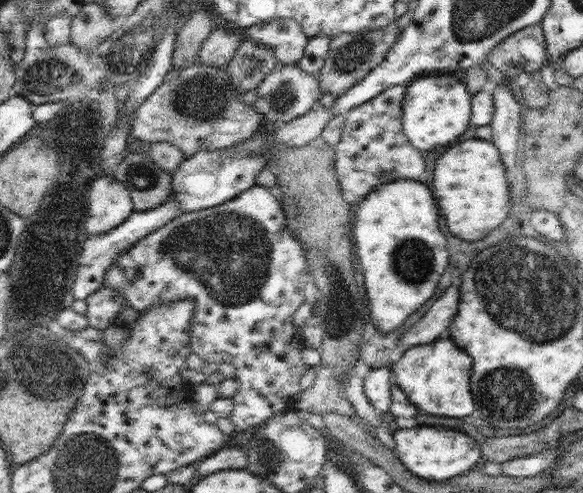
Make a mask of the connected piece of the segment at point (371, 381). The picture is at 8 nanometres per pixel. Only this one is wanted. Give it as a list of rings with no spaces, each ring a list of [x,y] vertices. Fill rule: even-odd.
[[[379,368],[364,376],[363,388],[369,402],[382,414],[390,412],[392,369]]]

